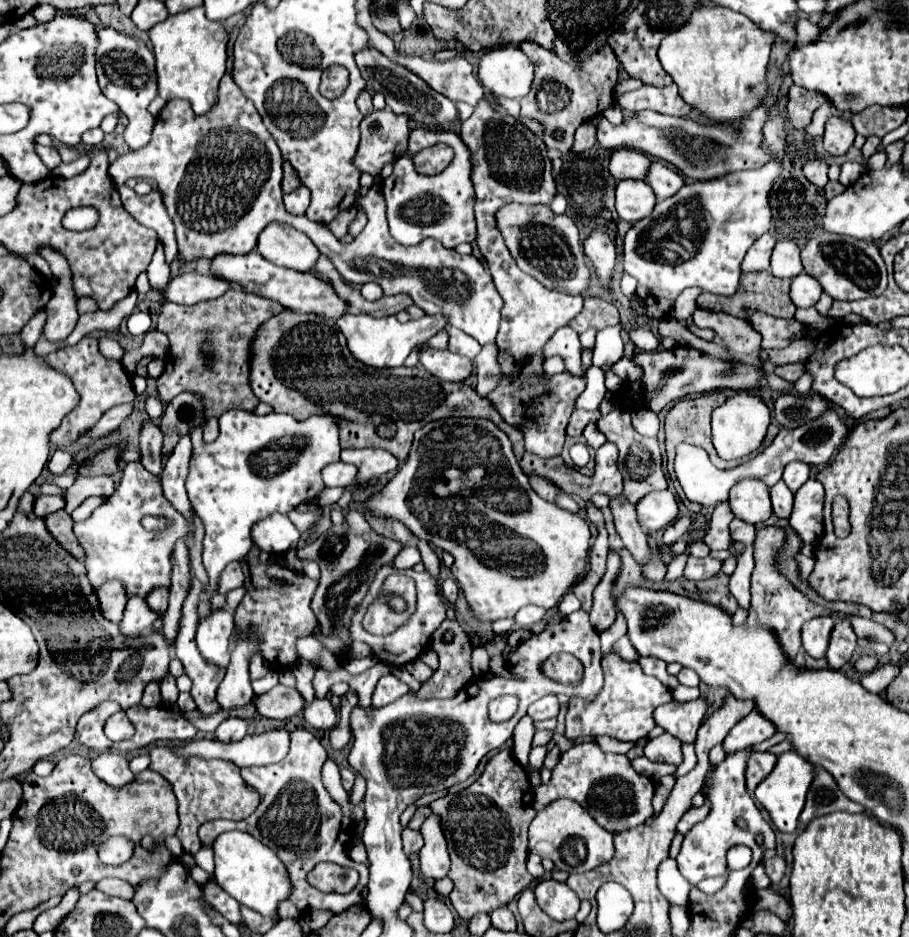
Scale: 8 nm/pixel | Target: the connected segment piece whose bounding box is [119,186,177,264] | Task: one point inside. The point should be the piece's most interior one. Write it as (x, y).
(149, 210)

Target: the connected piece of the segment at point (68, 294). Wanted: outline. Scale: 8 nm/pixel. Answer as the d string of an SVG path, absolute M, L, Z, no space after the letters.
M51 246L39 248L39 254L49 262L51 272L57 276L59 284L53 290L49 304L45 306L47 324L43 328L43 336L47 340L63 340L71 334L79 320L77 312L77 294L73 290L73 274L69 270L67 258Z

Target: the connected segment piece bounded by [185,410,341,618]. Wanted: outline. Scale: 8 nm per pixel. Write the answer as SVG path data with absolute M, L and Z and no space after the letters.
M227 410L219 418L219 436L215 442L203 442L199 428L191 434L191 442L193 456L185 488L195 514L199 512L205 526L203 564L211 578L209 586L201 592L201 618L209 614L209 598L217 590L217 576L221 570L229 562L245 556L253 546L251 526L269 514L291 512L300 503L313 500L325 488L321 470L337 462L341 452L339 418L315 414L307 420L295 420L293 416L277 412L257 416L245 410Z

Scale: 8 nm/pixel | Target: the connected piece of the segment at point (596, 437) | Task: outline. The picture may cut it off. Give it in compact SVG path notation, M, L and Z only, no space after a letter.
M589 424L589 428L585 428L583 438L585 438L587 446L591 446L593 450L601 448L601 446L607 442L607 440L605 440L605 436L603 436L603 434L597 430L597 426L595 426L595 424Z

